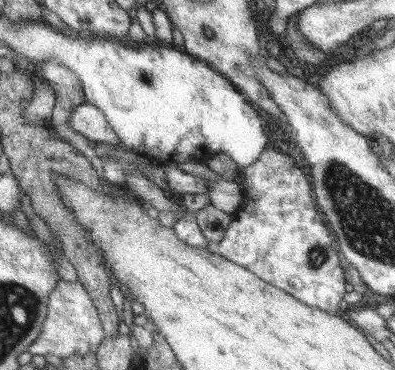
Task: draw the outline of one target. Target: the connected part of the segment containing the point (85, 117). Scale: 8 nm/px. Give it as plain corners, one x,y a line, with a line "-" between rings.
85,102
78,106
69,117
69,124
75,132
86,136
93,143
106,143
114,147
121,144
104,114
93,104

